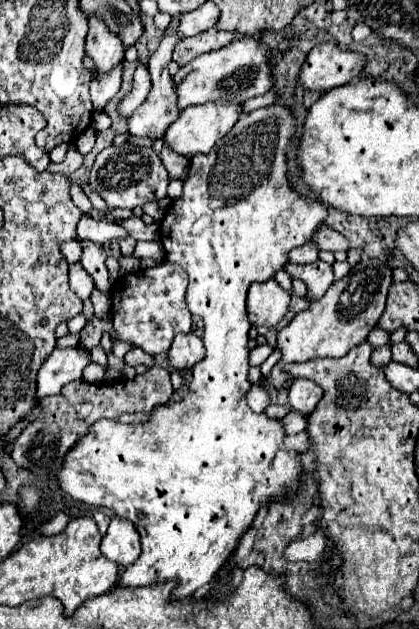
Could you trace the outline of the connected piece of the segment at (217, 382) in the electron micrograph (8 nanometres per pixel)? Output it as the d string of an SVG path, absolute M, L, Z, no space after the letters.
M272 104L268 108L260 108L254 112L244 112L240 116L240 120L236 122L236 126L222 138L218 140L218 144L208 152L208 154L198 154L190 160L190 168L188 168L188 176L184 180L184 192L180 198L176 198L168 210L166 216L160 222L160 238L166 250L166 260L172 264L178 264L186 270L190 284L188 284L188 308L192 314L202 316L204 320L204 348L206 348L206 356L204 360L200 360L198 364L194 364L192 368L192 382L190 382L190 392L186 394L184 400L176 402L176 404L166 404L166 406L158 406L152 414L148 422L142 424L122 424L118 420L98 420L94 424L94 428L90 428L90 432L78 440L78 444L68 452L62 470L58 472L58 482L60 488L70 494L74 500L80 500L84 504L90 506L104 506L108 510L112 510L112 514L120 516L120 518L128 518L140 532L140 556L138 560L126 568L126 572L120 578L120 586L150 586L150 584L158 584L158 582L166 582L170 578L178 578L178 586L174 588L172 596L174 598L186 598L192 596L200 586L208 584L214 574L226 564L228 556L236 550L238 540L242 538L242 534L252 526L258 510L278 498L294 498L294 494L300 488L300 474L302 474L302 462L300 462L300 454L298 452L290 452L284 446L284 424L280 418L268 418L266 414L254 414L248 404L246 404L246 394L252 388L250 380L248 380L248 330L250 330L250 320L246 314L246 294L252 282L264 282L270 280L280 268L284 268L286 260L288 260L288 252L296 246L306 244L308 240L312 240L314 232L318 230L318 226L324 222L328 210L322 202L318 200L310 200L300 196L288 180L288 158L286 158L286 150L292 144L292 138L296 134L296 118L292 114L290 108L282 106L282 104Z

